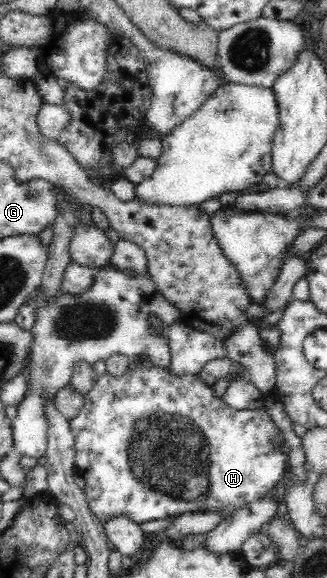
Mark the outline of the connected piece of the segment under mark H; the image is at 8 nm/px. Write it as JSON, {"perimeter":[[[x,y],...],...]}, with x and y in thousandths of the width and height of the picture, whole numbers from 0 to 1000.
{"perimeter":[[[401,628],[394,642],[376,652],[315,649],[294,656],[287,670],[257,683],[254,704],[239,711],[235,721],[214,725],[214,744],[226,756],[232,789],[226,794],[229,815],[260,830],[254,855],[284,891],[309,901],[312,908],[349,893],[382,893],[413,905],[431,907],[462,898],[523,898],[572,886],[664,886],[688,894],[734,882],[755,872],[774,870],[804,858],[862,829],[872,808],[865,770],[872,760],[853,739],[835,732],[820,711],[804,704],[786,709],[719,709],[700,704],[682,690],[664,687],[645,671],[627,668],[602,649],[529,651],[511,637],[480,635],[474,630],[446,630],[431,635]]]}

